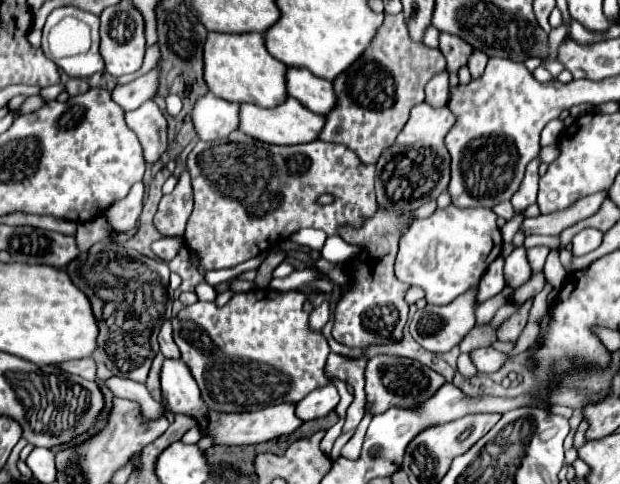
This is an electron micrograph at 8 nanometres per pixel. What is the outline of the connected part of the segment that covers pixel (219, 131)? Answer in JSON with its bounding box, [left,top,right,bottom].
[191,93,239,141]

